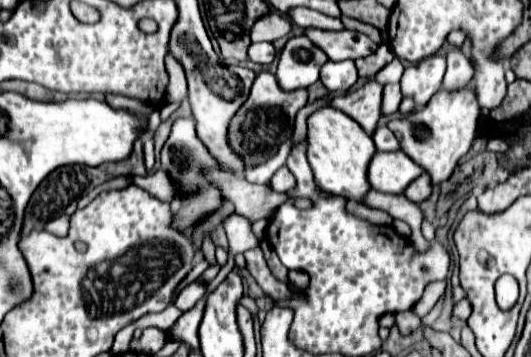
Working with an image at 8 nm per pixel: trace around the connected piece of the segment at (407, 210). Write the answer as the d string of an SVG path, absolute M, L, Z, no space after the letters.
M371 189L367 195L367 207L387 211L393 219L405 221L411 227L413 235L421 233L423 213L413 201L405 199L405 195L387 195L387 193L377 193L375 189Z

